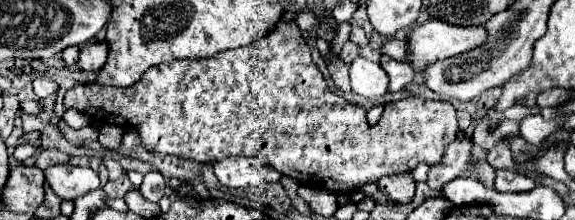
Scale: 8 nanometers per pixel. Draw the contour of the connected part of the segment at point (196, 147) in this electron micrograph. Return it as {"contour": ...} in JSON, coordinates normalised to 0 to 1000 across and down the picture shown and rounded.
{"contour":[[[511,95],[487,105],[480,141],[428,214],[383,232],[355,268],[306,268],[261,305],[240,377],[219,405],[198,405],[174,377],[132,386],[115,414],[111,477],[157,523],[160,541],[177,541],[177,559],[209,577],[223,559],[237,577],[250,677],[261,695],[310,705],[344,741],[372,741],[407,705],[452,714],[463,750],[515,814],[522,841],[581,877],[623,868],[668,795],[713,786],[734,732],[755,750],[769,723],[772,677],[793,632],[797,595],[793,495],[783,468],[741,441],[706,441],[668,473],[661,545],[647,573],[657,600],[650,605],[637,559],[637,495],[609,477],[591,432],[570,414]]]}

